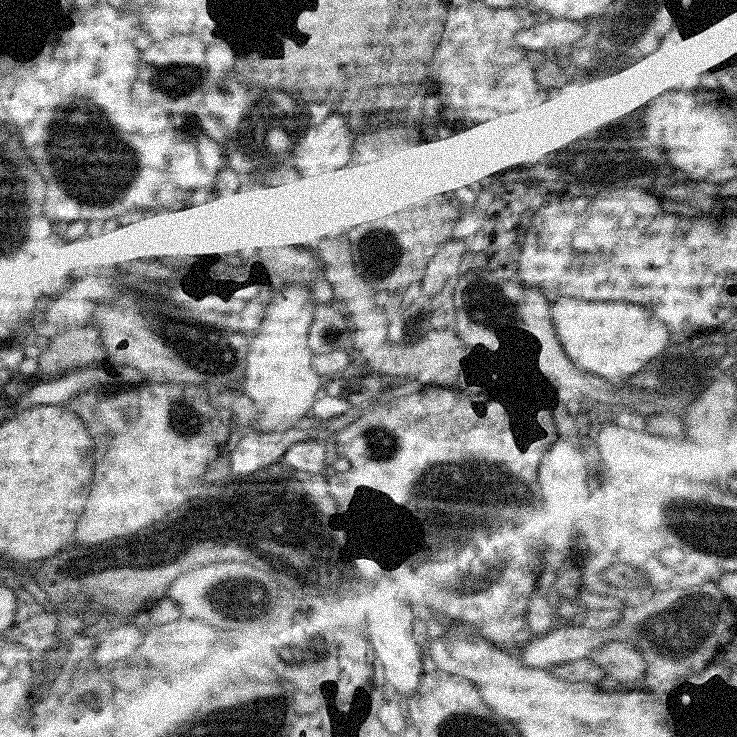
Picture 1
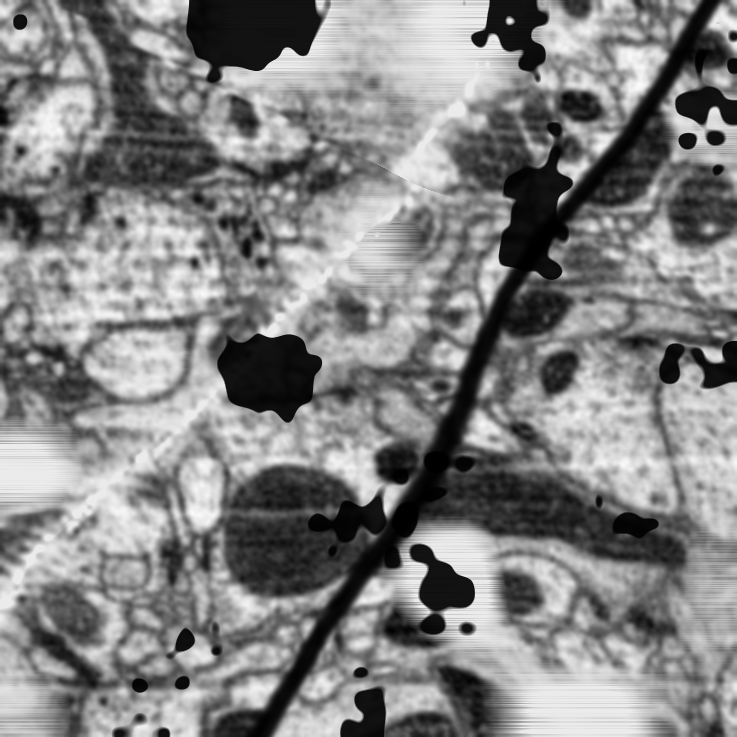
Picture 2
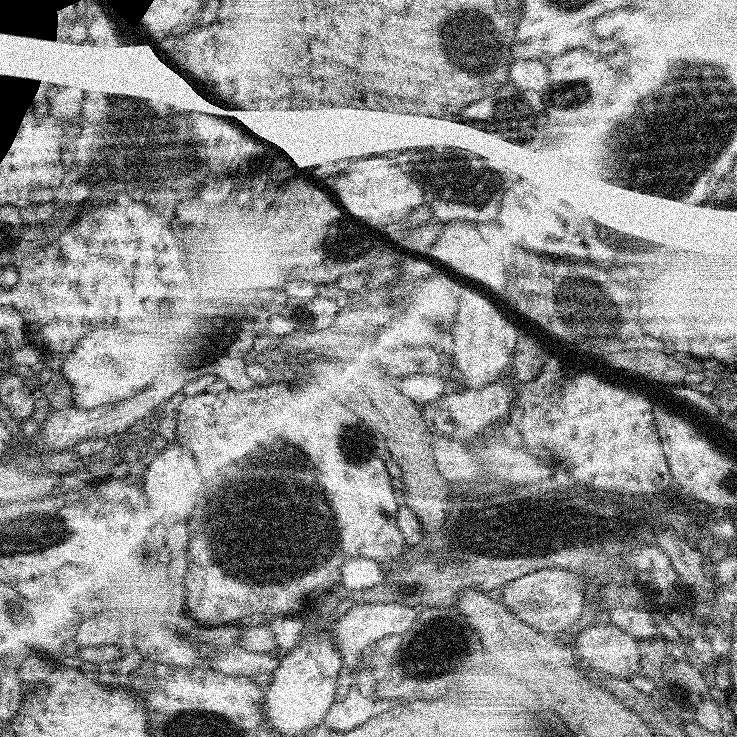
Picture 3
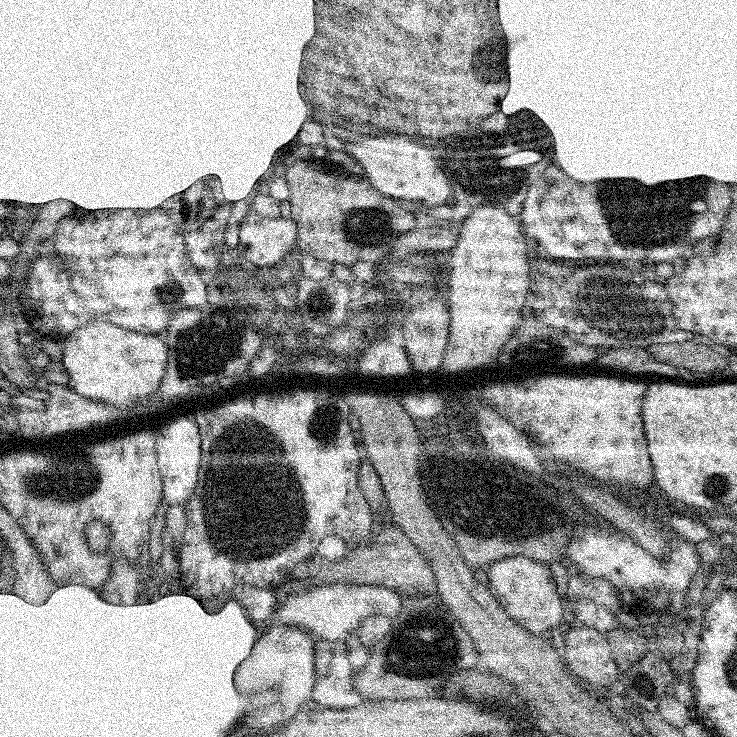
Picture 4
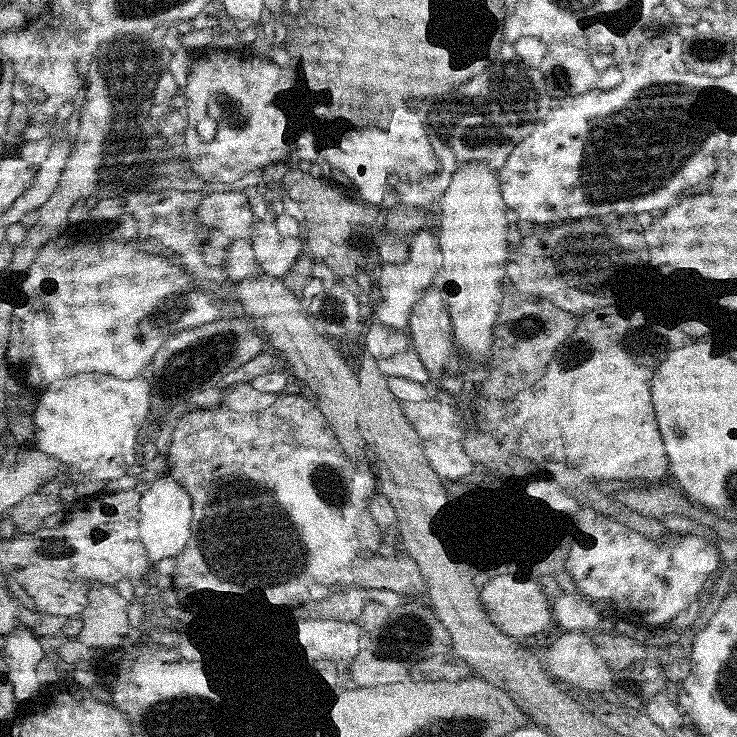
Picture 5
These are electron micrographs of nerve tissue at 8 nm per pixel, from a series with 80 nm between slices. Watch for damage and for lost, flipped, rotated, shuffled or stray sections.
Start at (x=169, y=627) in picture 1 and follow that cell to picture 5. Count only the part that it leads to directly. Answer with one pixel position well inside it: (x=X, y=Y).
(x=574, y=660)

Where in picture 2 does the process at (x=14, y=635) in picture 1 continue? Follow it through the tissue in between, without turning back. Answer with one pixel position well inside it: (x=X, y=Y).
(x=688, y=624)

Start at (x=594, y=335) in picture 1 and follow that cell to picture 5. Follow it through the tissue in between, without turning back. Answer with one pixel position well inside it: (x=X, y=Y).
(x=95, y=426)

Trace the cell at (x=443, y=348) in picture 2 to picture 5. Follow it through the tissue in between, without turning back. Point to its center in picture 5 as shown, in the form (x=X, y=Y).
(x=379, y=342)

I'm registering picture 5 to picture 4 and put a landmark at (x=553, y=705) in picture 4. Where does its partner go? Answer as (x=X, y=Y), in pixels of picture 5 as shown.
(x=528, y=701)

